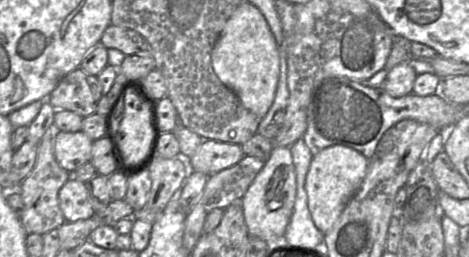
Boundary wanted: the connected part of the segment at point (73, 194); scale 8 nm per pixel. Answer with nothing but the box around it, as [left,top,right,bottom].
[59,179,95,222]

